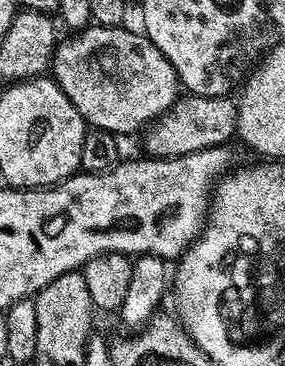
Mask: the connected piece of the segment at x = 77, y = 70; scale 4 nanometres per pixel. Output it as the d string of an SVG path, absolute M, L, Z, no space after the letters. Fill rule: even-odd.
M90 26L78 31L74 40L62 39L58 43L55 53L57 85L63 90L63 94L67 94L67 98L79 110L90 129L114 134L137 132L144 124L152 125L158 118L164 117L179 99L179 81L171 62L163 58L163 54L149 41L148 36L137 32L132 32L129 26Z

